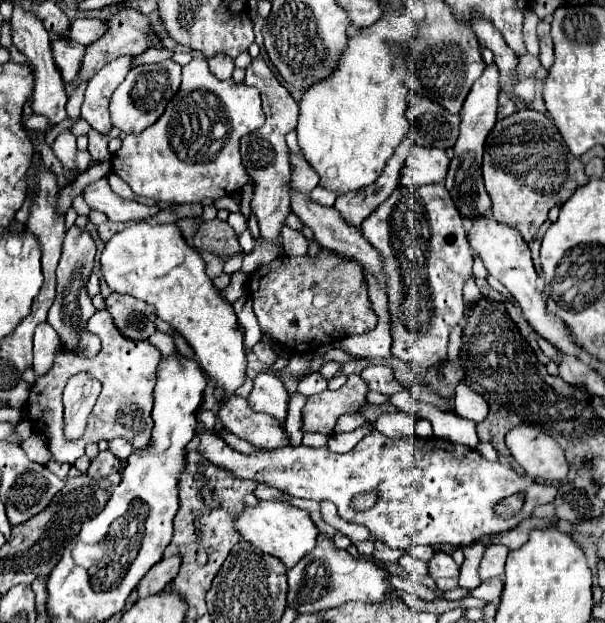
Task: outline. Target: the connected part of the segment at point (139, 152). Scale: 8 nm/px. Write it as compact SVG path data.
M193 59L183 67L183 83L179 93L167 105L161 119L139 135L125 135L123 147L113 155L113 173L129 183L135 195L155 199L159 205L181 205L181 203L201 203L203 199L221 199L237 195L243 185L249 183L247 171L243 169L239 141L247 133L253 133L263 125L261 97L255 87L247 87L233 79L217 79L207 65L207 59Z

